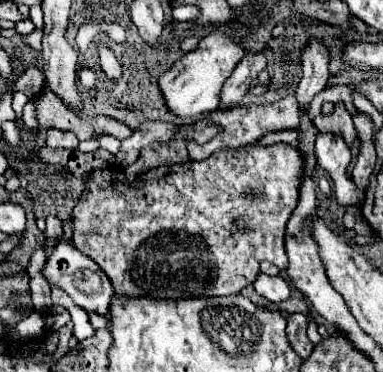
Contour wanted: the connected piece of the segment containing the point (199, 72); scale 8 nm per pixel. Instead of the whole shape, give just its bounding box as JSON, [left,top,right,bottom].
[158,32,244,118]

